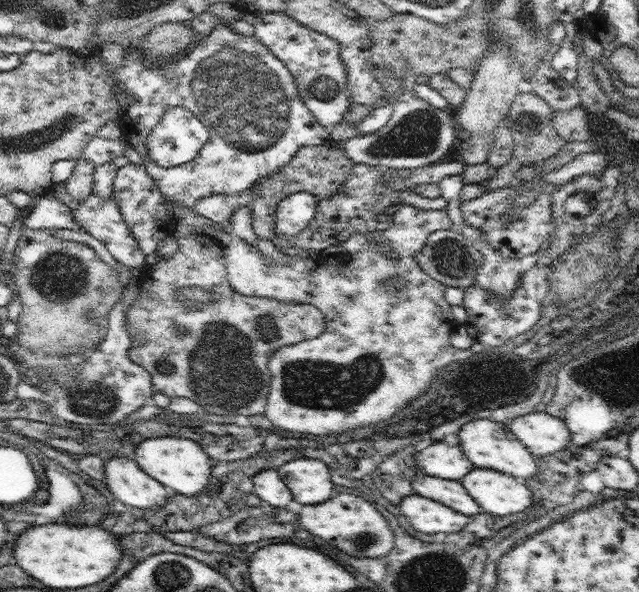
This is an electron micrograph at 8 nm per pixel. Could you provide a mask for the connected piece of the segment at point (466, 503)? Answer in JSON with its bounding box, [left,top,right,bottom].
[412,472,482,516]

